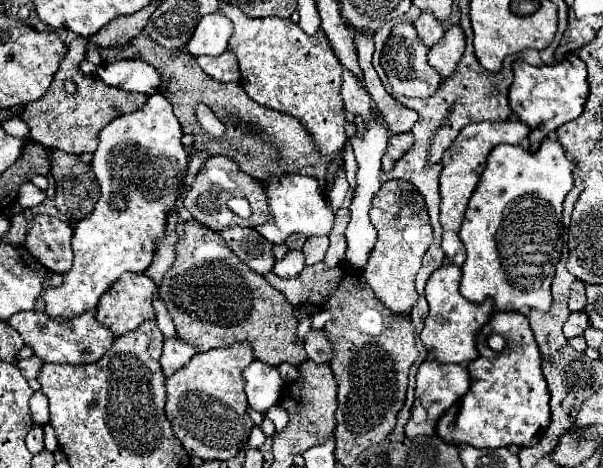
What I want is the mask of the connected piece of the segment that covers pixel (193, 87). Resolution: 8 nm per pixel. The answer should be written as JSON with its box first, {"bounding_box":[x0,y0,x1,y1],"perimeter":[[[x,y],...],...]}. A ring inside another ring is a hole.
{"bounding_box":[101,34,343,192],"perimeter":[[[139,34],[131,44],[125,48],[101,48],[103,62],[117,62],[117,60],[145,60],[151,66],[155,66],[161,74],[161,88],[159,92],[173,104],[175,116],[183,128],[183,134],[195,136],[193,146],[197,150],[205,150],[209,156],[227,156],[237,166],[253,176],[253,178],[267,178],[269,174],[305,174],[319,180],[321,190],[327,192],[337,168],[343,164],[343,154],[325,158],[317,152],[309,132],[303,128],[301,122],[297,122],[289,114],[281,114],[277,110],[269,110],[265,106],[259,106],[255,100],[247,96],[241,84],[221,84],[209,78],[195,62],[195,58],[187,50],[167,50],[153,42],[149,36]],[[199,102],[205,102],[211,110],[215,110],[217,118],[225,124],[225,134],[221,138],[213,138],[195,120],[195,106]]]}

